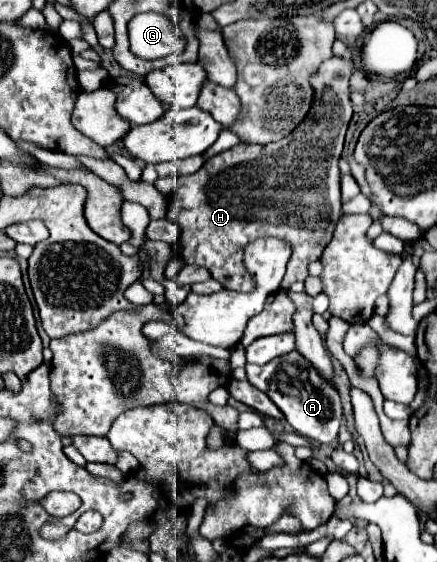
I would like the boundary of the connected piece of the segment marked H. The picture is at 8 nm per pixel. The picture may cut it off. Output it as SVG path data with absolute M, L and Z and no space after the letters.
M331 57L321 63L311 75L313 103L303 123L295 127L291 135L271 145L235 145L213 159L209 159L197 173L179 177L177 187L169 197L167 219L177 221L181 227L181 259L187 265L199 265L211 271L213 279L233 291L253 291L255 281L245 269L243 249L255 237L279 237L291 245L291 259L283 277L281 289L289 289L293 281L303 281L309 275L309 263L317 261L333 237L335 225L341 217L341 195L339 195L339 157L343 151L343 139L351 121L351 99L349 99L349 77L351 63L343 57Z

